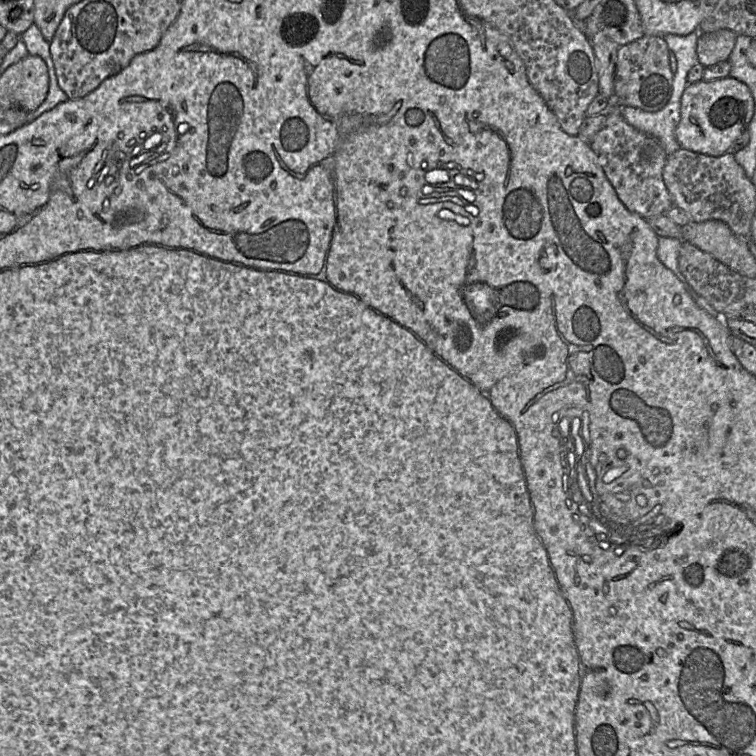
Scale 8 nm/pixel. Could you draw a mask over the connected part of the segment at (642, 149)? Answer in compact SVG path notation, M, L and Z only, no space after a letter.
M615 104L610 105L610 108L605 112L606 114L606 121L605 124L603 126L603 128L601 130L599 130L596 135L593 137L593 139L591 140L591 142L588 142L592 151L594 152L594 154L596 155L607 179L609 180L609 182L611 183L611 185L613 186L618 198L620 199L620 201L624 204L624 206L632 213L635 213L637 215L639 215L642 218L649 218L652 216L657 216L657 215L666 215L667 216L667 212L668 210L673 206L673 200L671 195L669 194L664 181L663 181L663 169L666 163L666 159L667 159L667 154L662 146L662 144L660 143L660 141L649 134L643 133L639 130L637 130L636 128L634 128L633 126L631 126L622 116L622 114L620 113L620 107L632 107L632 106L617 106Z

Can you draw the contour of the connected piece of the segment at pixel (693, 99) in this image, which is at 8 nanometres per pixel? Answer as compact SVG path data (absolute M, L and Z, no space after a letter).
M731 78L700 80L690 83L680 100L680 120L675 137L682 149L719 157L728 152L731 145L747 129L754 114L754 99L743 82Z

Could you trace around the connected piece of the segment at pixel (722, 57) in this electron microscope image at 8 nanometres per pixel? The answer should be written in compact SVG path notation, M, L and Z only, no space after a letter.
M729 30L701 33L696 46L698 63L708 67L727 61L735 45L736 36Z

